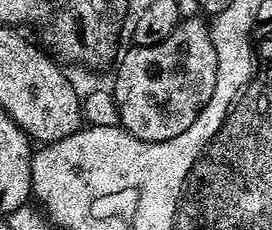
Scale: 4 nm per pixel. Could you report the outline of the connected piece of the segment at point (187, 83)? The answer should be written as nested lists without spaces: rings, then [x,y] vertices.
[[[184,17],[172,35],[161,40],[161,44],[132,45],[131,50],[124,54],[122,51],[114,67],[113,93],[119,125],[137,136],[137,140],[173,140],[173,136],[181,136],[181,132],[197,120],[205,104],[209,104],[213,88],[217,88],[217,48],[213,48],[210,25],[199,18]]]

